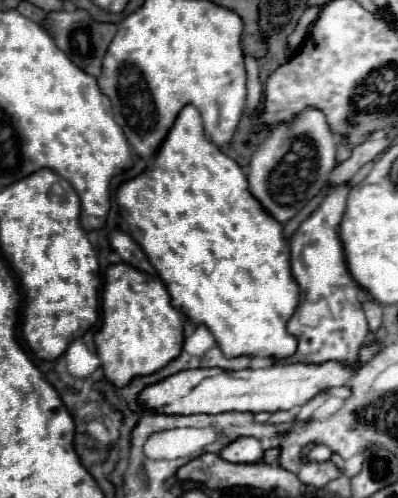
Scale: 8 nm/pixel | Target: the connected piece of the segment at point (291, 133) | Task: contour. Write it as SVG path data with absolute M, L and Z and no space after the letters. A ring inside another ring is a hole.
M304 108L292 122L278 122L270 128L250 158L250 192L278 220L288 222L326 184L336 166L336 136L320 108Z

